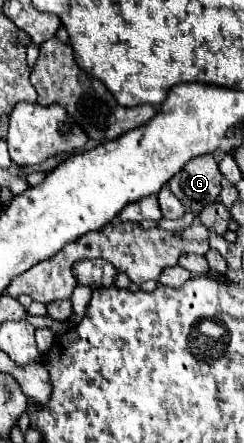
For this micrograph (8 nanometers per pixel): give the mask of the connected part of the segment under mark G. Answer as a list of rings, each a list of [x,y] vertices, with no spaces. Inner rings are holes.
[[[200,155],[200,157],[194,157],[192,161],[188,161],[180,173],[176,173],[170,183],[168,183],[170,191],[182,201],[182,205],[188,209],[188,211],[196,211],[200,213],[206,205],[212,205],[218,201],[218,195],[220,195],[220,169],[218,169],[218,163],[214,159],[214,155]]]

